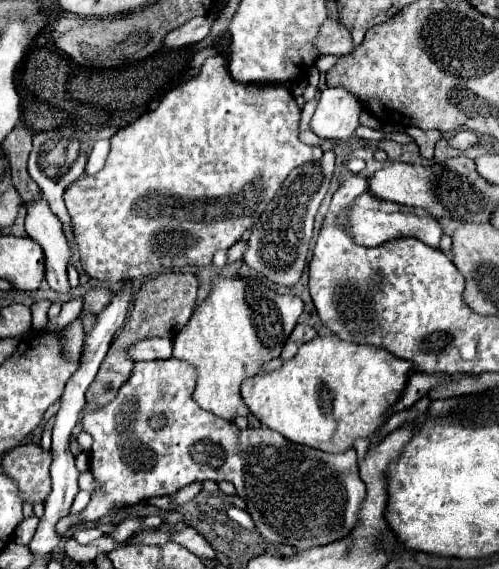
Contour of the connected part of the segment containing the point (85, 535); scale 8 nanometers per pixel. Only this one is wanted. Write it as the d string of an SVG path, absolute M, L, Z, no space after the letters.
M83 528L76 530L73 534L73 538L79 544L89 544L89 542L101 538L101 536L103 536L103 532L99 528Z

